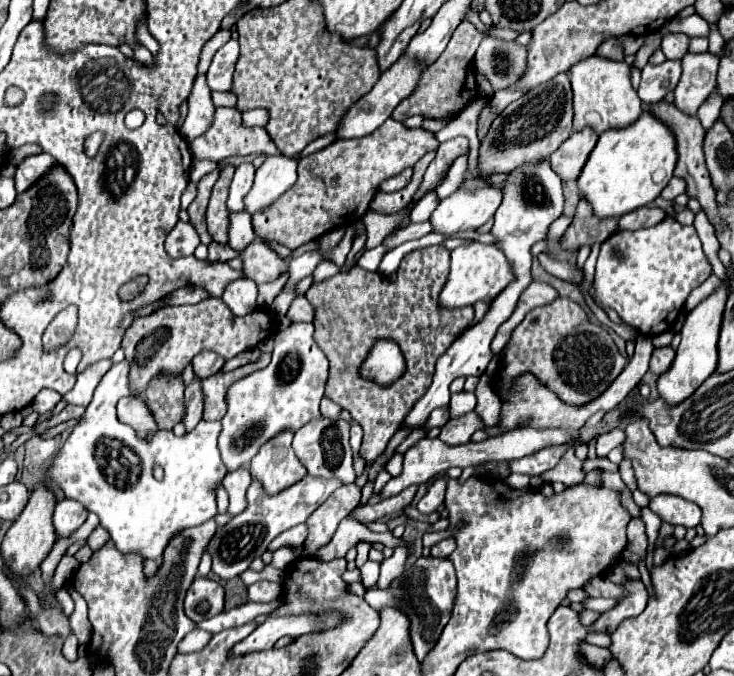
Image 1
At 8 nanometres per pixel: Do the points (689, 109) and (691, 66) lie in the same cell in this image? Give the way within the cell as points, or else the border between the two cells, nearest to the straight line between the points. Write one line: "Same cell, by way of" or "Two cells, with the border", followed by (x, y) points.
Same cell, by way of (680, 100)

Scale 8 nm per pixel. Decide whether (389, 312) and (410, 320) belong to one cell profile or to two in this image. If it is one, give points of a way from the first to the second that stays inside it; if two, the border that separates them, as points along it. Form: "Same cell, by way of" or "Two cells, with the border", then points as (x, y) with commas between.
Same cell, by way of (402, 311)

